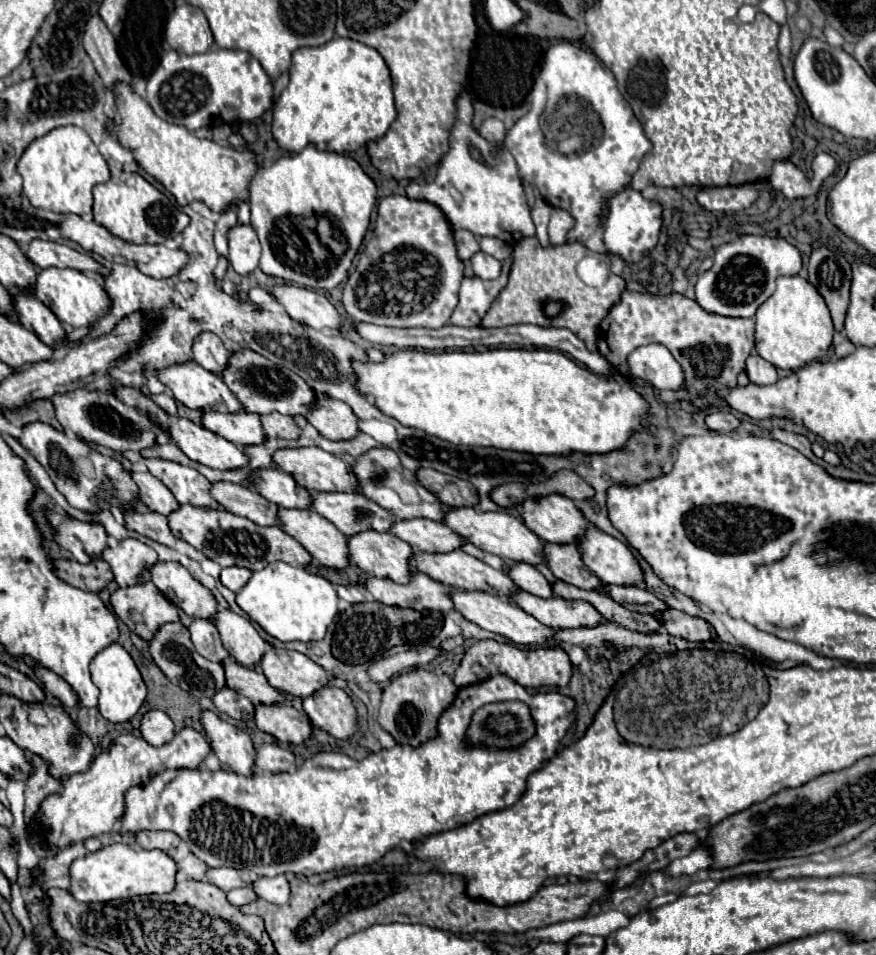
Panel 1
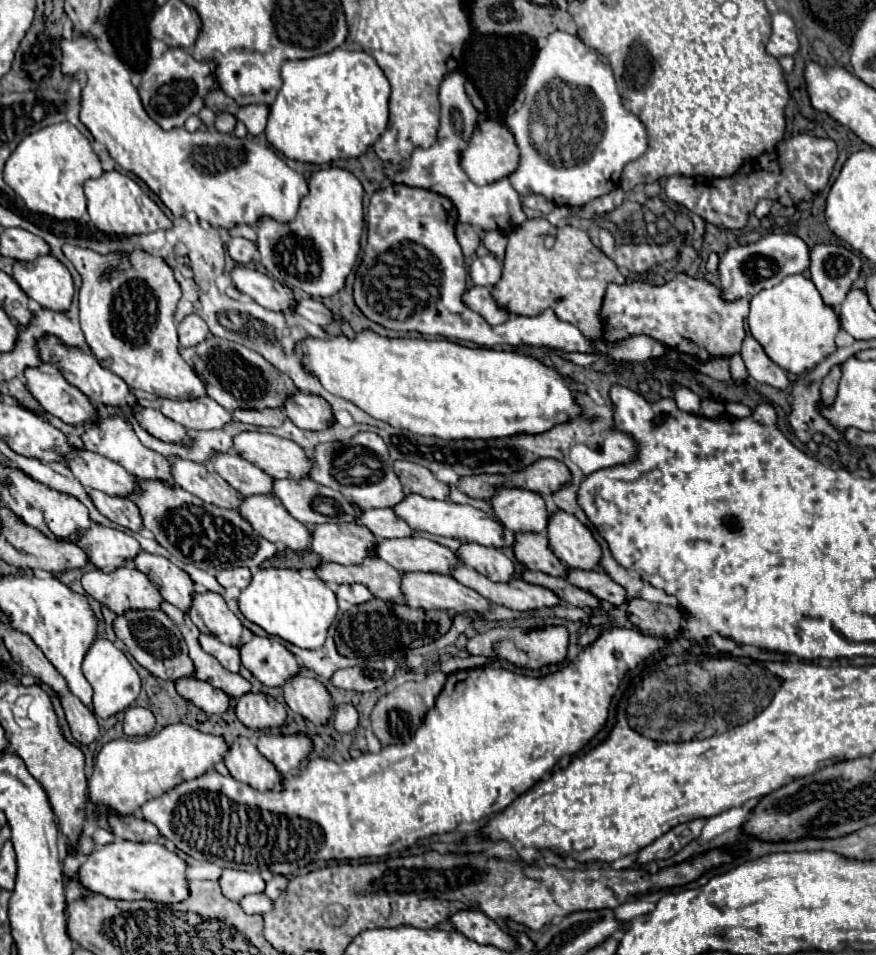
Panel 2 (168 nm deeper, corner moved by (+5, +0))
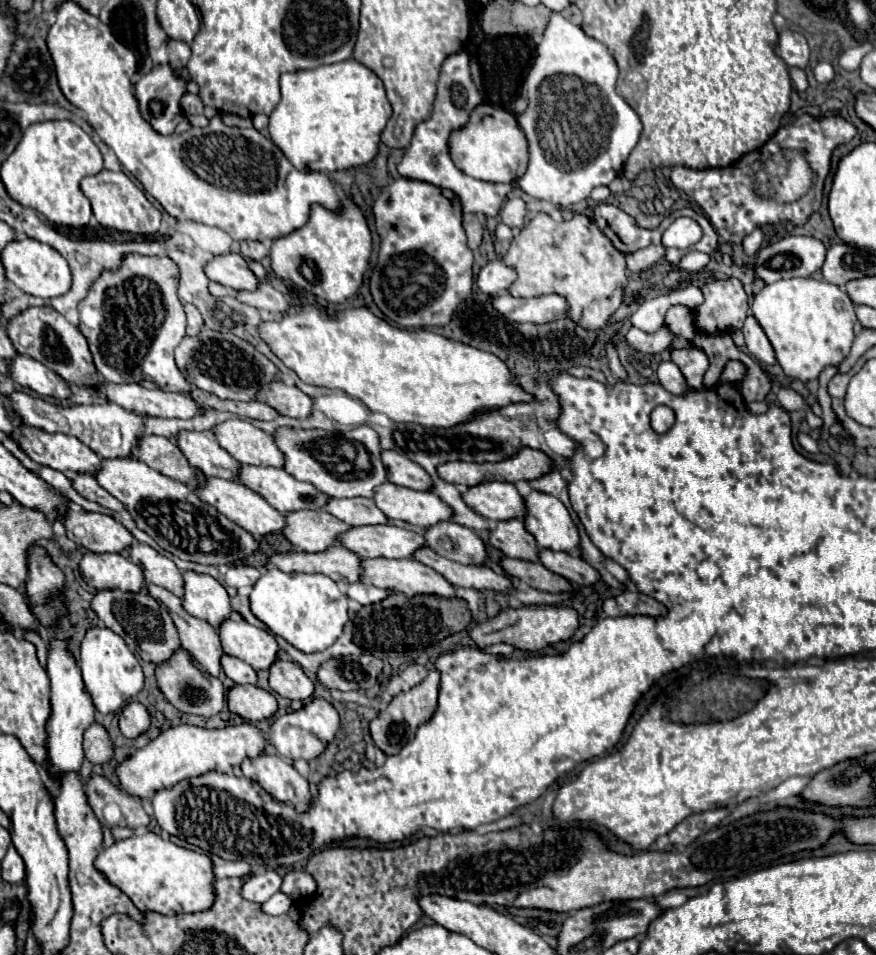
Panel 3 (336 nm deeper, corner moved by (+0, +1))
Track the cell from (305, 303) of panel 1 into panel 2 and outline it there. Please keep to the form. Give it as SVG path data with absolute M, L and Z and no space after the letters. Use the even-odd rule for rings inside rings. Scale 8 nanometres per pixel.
M235 267L231 271L231 279L233 279L233 285L241 293L253 297L267 311L283 313L283 309L287 309L287 305L291 305L291 301L295 301L295 295L287 285L271 279L269 275L257 271L257 269Z

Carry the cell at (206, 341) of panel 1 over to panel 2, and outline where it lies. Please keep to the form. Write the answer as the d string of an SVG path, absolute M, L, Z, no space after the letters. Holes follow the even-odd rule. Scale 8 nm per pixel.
M187 315L177 325L177 333L179 333L179 343L181 343L183 349L195 347L195 345L199 345L201 341L205 341L209 337L207 323L199 315Z

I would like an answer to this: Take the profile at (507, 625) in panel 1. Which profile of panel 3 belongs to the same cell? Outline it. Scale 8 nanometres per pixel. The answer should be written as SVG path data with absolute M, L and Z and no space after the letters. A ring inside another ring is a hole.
M362 558L360 562L364 580L378 588L390 588L394 592L402 592L408 598L416 594L436 594L442 598L456 596L452 584L444 580L440 574L432 572L432 568L412 560L392 560L392 558Z

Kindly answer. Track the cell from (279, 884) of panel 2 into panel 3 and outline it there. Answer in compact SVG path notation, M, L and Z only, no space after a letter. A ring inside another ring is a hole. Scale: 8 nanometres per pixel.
M296 870L296 872L288 872L284 876L282 888L284 894L288 894L292 900L300 900L300 898L310 898L316 892L316 880L304 872L304 870Z

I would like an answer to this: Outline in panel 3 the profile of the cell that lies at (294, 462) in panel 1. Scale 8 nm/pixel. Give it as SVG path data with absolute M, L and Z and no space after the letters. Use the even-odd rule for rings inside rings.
M226 420L212 428L214 440L240 464L252 466L284 466L284 456L276 448L272 436L254 428L246 420Z

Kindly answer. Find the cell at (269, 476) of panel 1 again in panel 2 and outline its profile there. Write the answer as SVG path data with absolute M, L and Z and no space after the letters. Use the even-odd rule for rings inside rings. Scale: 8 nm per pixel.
M215 453L209 465L243 497L271 495L273 479L263 473L263 469L251 465L243 457L237 457L235 453Z

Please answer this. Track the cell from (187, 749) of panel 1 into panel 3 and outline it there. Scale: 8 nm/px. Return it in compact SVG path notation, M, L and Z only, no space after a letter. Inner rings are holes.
M244 722L238 726L214 728L214 730L180 724L180 726L164 730L148 746L140 748L134 756L126 758L116 768L116 774L118 774L122 790L126 790L132 796L146 798L156 790L172 788L180 780L186 780L192 776L202 776L208 770L230 774L234 770L234 766L242 764L244 758L256 758L264 752L268 752L268 740L250 722Z

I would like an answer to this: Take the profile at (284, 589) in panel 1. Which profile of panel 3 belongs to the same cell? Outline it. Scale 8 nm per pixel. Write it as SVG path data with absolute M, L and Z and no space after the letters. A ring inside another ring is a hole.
M272 568L254 584L250 606L252 614L262 620L276 636L308 654L330 648L348 622L348 596L334 580L322 574L288 574Z

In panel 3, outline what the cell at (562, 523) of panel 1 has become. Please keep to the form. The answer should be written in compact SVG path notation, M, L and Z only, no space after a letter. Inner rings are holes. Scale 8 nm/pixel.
M482 482L462 492L468 508L488 520L524 518L524 498L514 484L508 482Z

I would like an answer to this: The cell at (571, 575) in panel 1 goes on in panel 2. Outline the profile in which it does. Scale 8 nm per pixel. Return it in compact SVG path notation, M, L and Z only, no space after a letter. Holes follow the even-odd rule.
M515 533L515 557L531 571L541 571L553 577L567 577L569 567L551 553L545 533Z

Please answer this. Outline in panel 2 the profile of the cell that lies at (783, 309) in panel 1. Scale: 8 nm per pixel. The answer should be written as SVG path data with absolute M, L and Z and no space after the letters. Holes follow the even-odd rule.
M789 275L779 285L757 293L751 299L747 323L767 357L795 375L811 371L823 357L833 353L835 335L841 329L835 311L823 303L813 281L803 275Z

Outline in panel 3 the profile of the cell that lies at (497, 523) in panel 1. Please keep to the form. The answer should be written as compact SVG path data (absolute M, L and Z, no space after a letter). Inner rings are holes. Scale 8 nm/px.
M392 482L380 484L372 500L388 518L404 520L420 528L428 528L452 516L452 510L436 494L396 486Z

